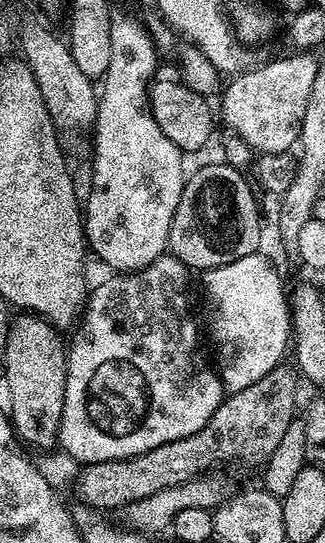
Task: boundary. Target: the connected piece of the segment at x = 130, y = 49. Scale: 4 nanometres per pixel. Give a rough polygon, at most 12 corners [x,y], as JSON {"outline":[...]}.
{"outline":[[112,17],[85,242],[112,271],[168,249],[184,151],[153,120],[155,39]]}

